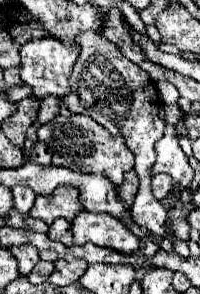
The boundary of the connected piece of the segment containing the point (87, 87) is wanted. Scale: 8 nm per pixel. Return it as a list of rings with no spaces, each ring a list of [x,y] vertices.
[[[83,31],[75,39],[81,45],[81,53],[77,63],[73,65],[73,73],[69,83],[73,85],[73,93],[65,95],[63,105],[71,113],[83,113],[93,117],[113,135],[123,135],[127,147],[135,155],[135,171],[139,175],[140,185],[133,201],[133,219],[135,223],[147,227],[153,235],[165,235],[167,212],[161,202],[153,196],[151,189],[151,165],[155,163],[155,141],[163,135],[165,123],[159,117],[161,99],[157,95],[155,83],[151,83],[149,75],[137,67],[137,63],[129,61],[121,49],[105,39],[103,35],[93,35],[93,31]]]

